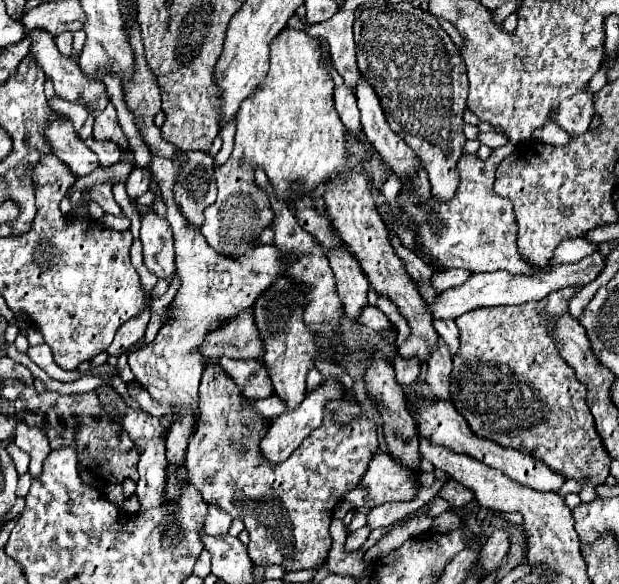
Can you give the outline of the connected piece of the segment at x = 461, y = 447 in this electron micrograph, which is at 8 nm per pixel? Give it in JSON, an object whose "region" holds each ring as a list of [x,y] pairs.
{"region":[[[415,392],[413,406],[417,408],[417,430],[419,430],[419,436],[429,438],[433,444],[439,444],[439,446],[451,448],[455,452],[467,454],[467,456],[471,456],[471,458],[475,458],[475,460],[479,460],[479,462],[483,462],[483,464],[487,464],[487,466],[491,466],[495,470],[501,470],[503,474],[507,474],[517,484],[535,488],[539,492],[557,492],[565,484],[565,476],[561,476],[559,472],[547,468],[547,464],[543,464],[541,460],[535,460],[533,456],[527,456],[525,452],[499,446],[493,440],[475,436],[471,432],[469,424],[463,420],[463,416],[459,416],[457,408],[451,402],[427,400],[425,396],[421,396],[421,394]]]}

